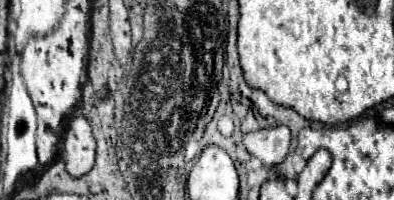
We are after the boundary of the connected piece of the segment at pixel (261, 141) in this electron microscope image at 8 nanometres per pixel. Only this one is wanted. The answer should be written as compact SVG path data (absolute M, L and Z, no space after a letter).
M277 125L273 129L261 129L245 135L245 147L257 155L267 167L283 163L291 145L291 131L287 125Z

